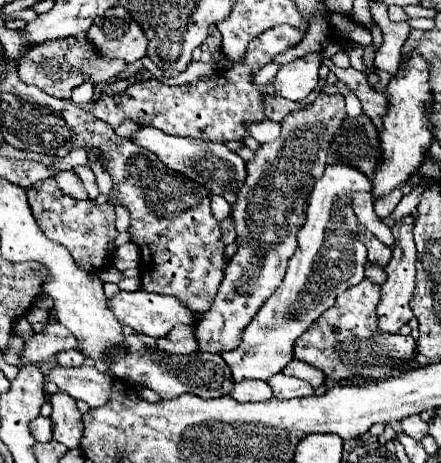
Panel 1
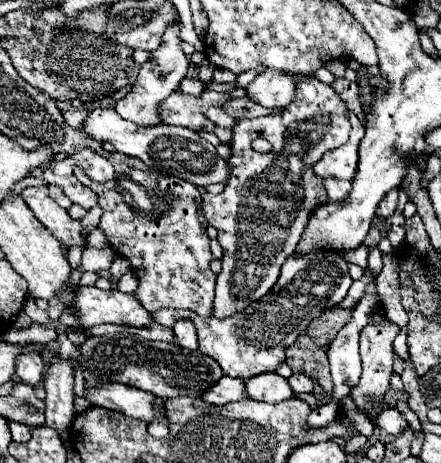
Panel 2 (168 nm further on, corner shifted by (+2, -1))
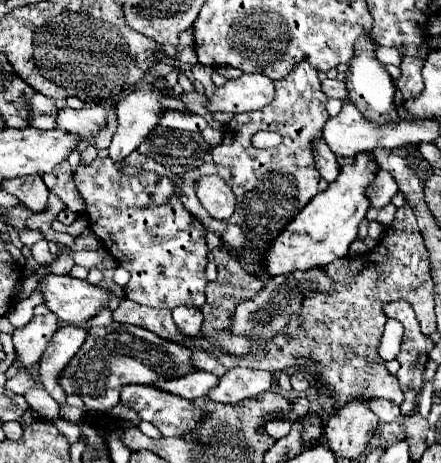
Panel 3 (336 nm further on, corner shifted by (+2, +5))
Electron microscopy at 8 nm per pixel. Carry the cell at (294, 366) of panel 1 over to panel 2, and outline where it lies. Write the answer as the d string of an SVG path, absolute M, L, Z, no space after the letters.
M292 374L290 376L290 386L296 394L302 394L302 392L312 392L314 390L314 382L306 376L306 374Z

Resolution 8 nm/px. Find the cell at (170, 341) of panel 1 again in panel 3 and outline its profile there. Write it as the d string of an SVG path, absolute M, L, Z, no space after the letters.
M186 306L174 308L172 316L174 316L174 322L180 328L180 332L184 332L188 336L200 336L204 318L198 308L186 308Z

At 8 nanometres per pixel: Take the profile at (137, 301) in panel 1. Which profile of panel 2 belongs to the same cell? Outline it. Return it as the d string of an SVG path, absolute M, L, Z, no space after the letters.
M78 286L70 308L80 328L92 328L94 324L128 324L140 328L152 322L150 312L146 312L132 294L120 290Z

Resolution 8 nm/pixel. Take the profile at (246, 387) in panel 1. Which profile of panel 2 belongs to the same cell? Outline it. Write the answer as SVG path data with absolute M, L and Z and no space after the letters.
M222 376L212 388L208 388L208 392L204 392L200 396L202 400L206 400L208 404L228 404L228 402L238 402L244 400L244 380L240 378L230 378L230 376Z

